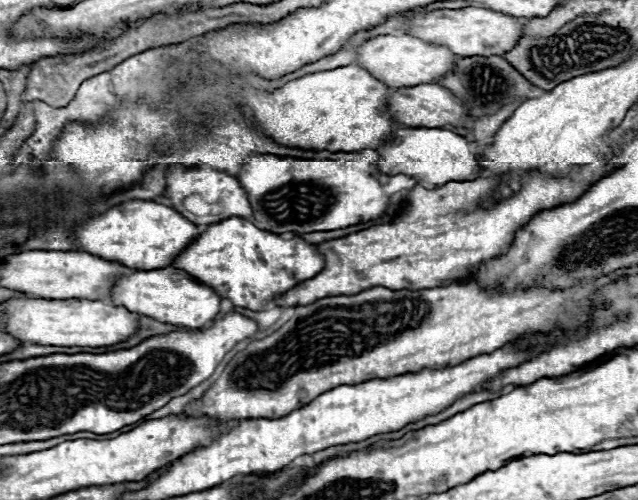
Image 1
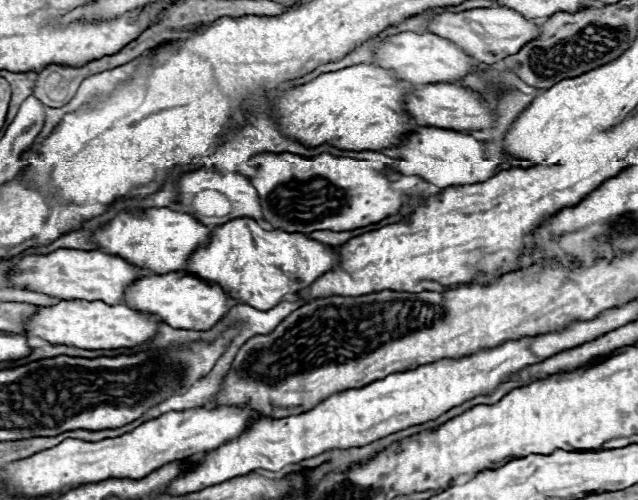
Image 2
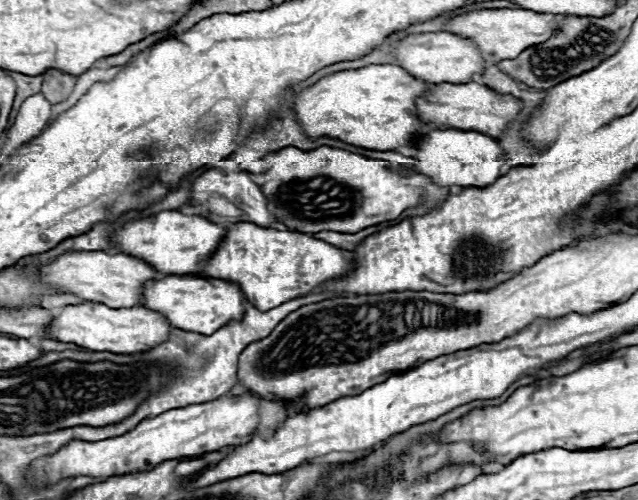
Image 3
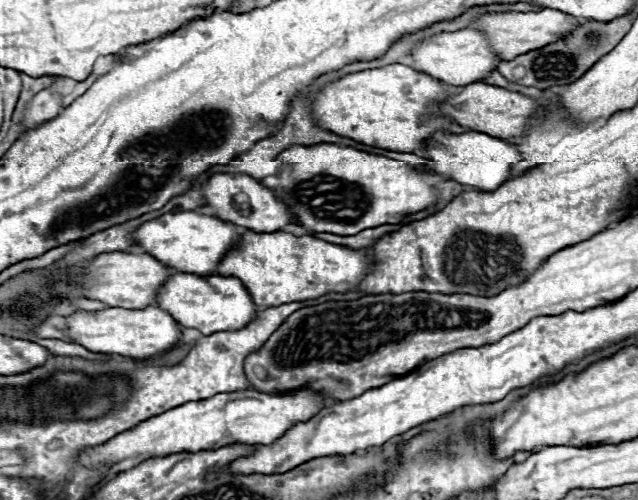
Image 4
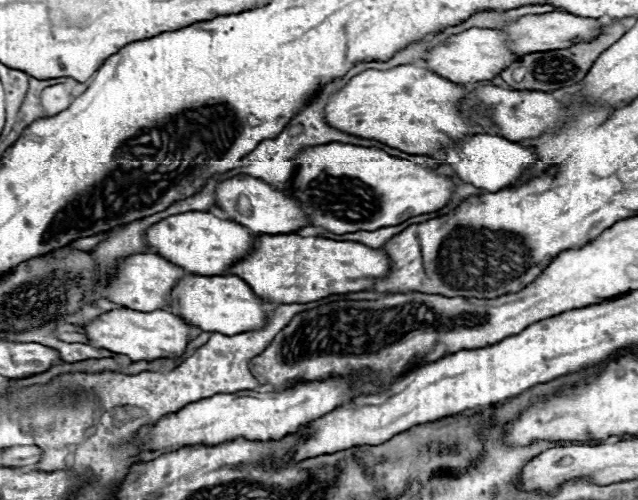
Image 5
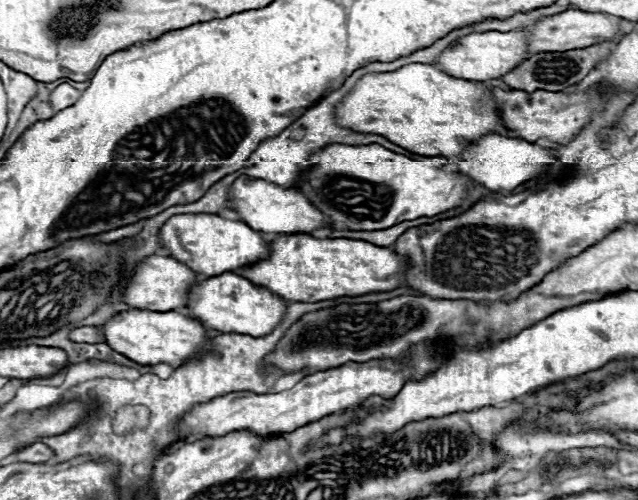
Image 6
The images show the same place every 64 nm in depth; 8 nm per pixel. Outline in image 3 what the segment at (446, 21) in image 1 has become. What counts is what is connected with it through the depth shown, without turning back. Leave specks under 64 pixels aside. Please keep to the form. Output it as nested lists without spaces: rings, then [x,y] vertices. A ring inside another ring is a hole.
[[[498,8],[498,10],[474,10],[462,16],[452,16],[448,24],[442,28],[450,34],[462,34],[462,38],[470,38],[482,58],[490,64],[498,64],[502,58],[516,58],[522,50],[542,44],[552,36],[554,24],[560,20],[560,14],[536,14],[520,8]]]

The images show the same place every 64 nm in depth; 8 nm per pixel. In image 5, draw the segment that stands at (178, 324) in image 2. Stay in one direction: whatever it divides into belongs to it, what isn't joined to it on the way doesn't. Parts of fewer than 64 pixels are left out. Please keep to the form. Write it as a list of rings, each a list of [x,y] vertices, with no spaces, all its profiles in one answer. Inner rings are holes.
[[[188,274],[182,276],[172,292],[170,292],[170,304],[168,312],[180,316],[186,324],[198,326],[202,332],[222,332],[222,334],[240,334],[248,330],[258,330],[266,324],[266,312],[276,308],[276,304],[262,302],[252,288],[238,276],[234,274],[224,274],[224,276],[198,276],[198,274]]]

